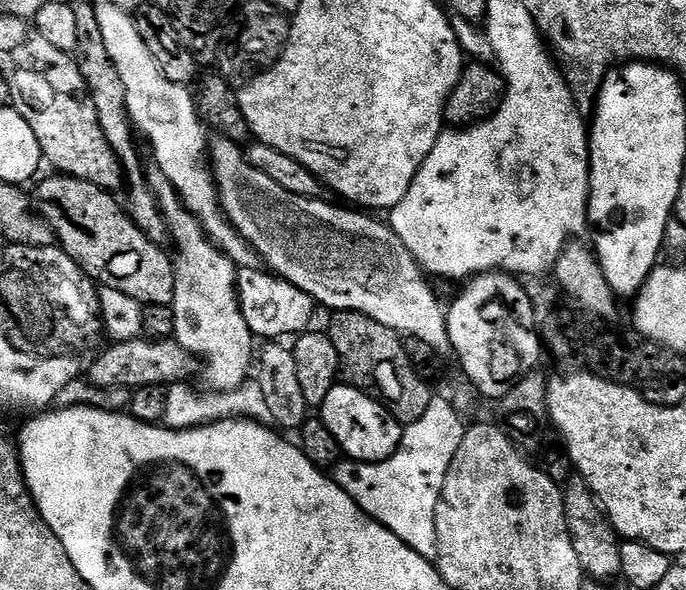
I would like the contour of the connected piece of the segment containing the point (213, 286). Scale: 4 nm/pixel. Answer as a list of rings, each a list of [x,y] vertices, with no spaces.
[[[149,167],[145,180],[159,202],[171,241],[175,242],[179,252],[174,258],[174,298],[170,305],[173,310],[174,339],[187,352],[208,363],[210,387],[217,388],[215,391],[220,394],[235,392],[237,388],[244,387],[249,379],[248,367],[254,364],[254,337],[238,300],[238,266],[212,243],[160,168]]]

